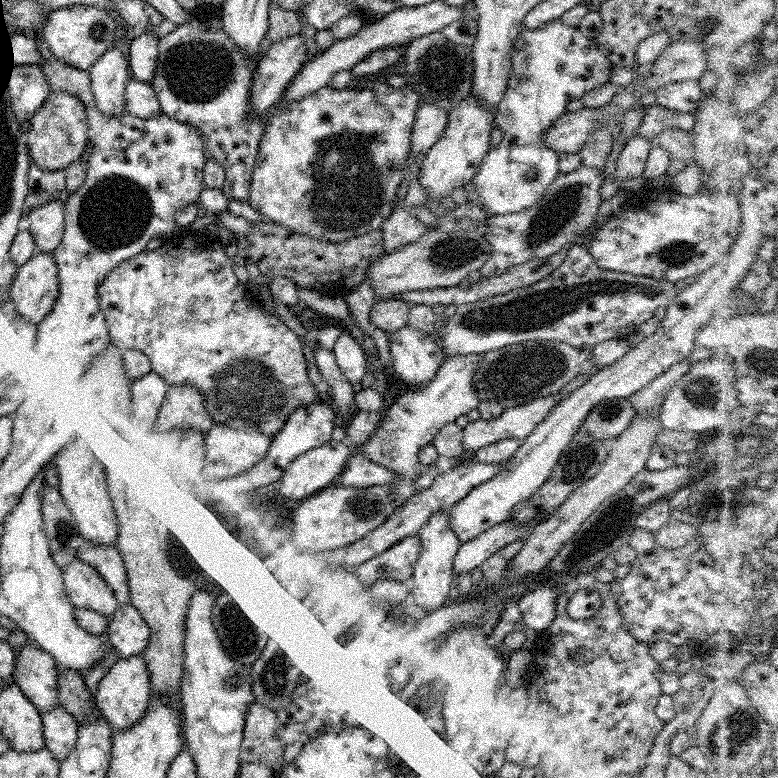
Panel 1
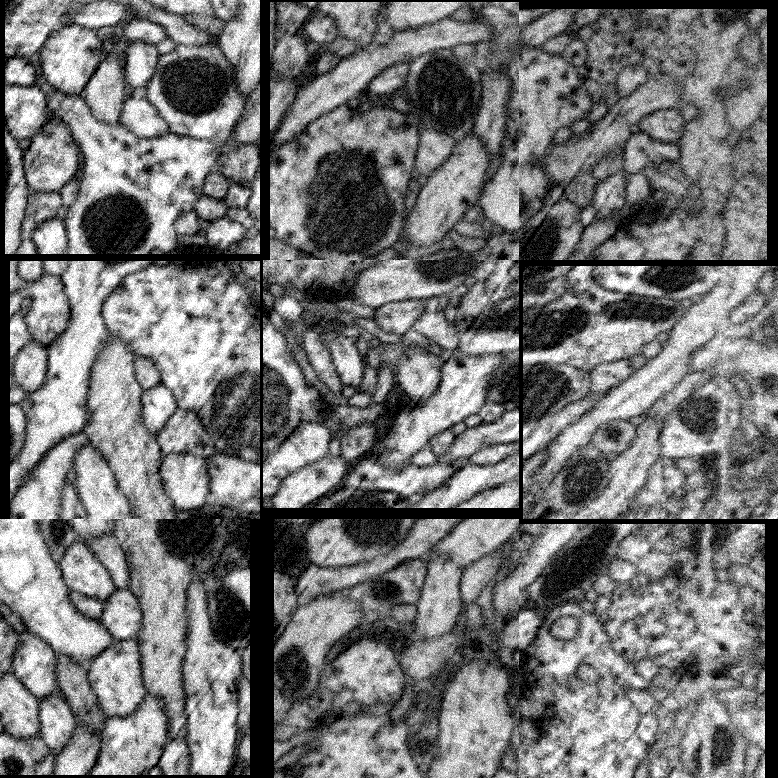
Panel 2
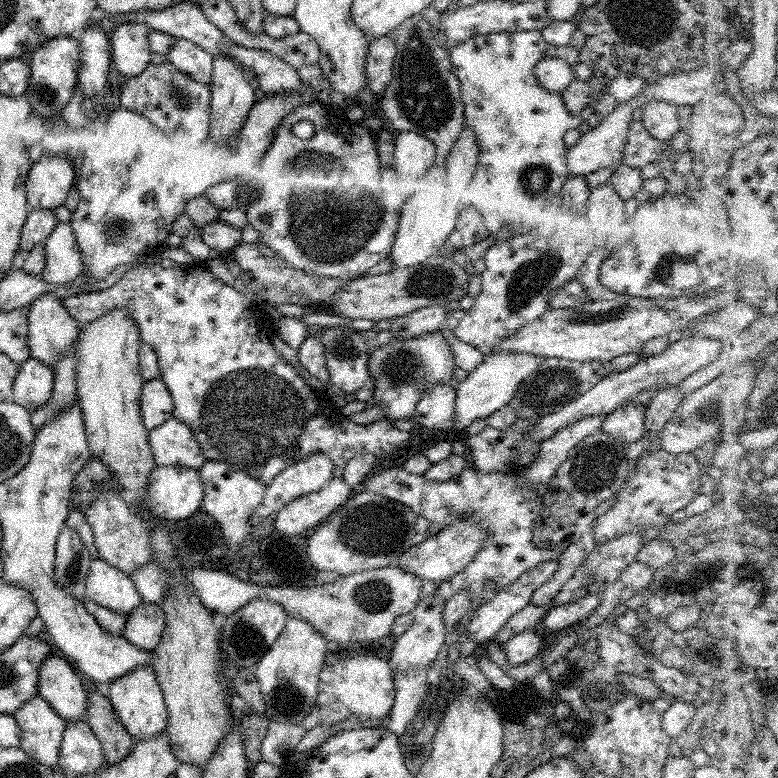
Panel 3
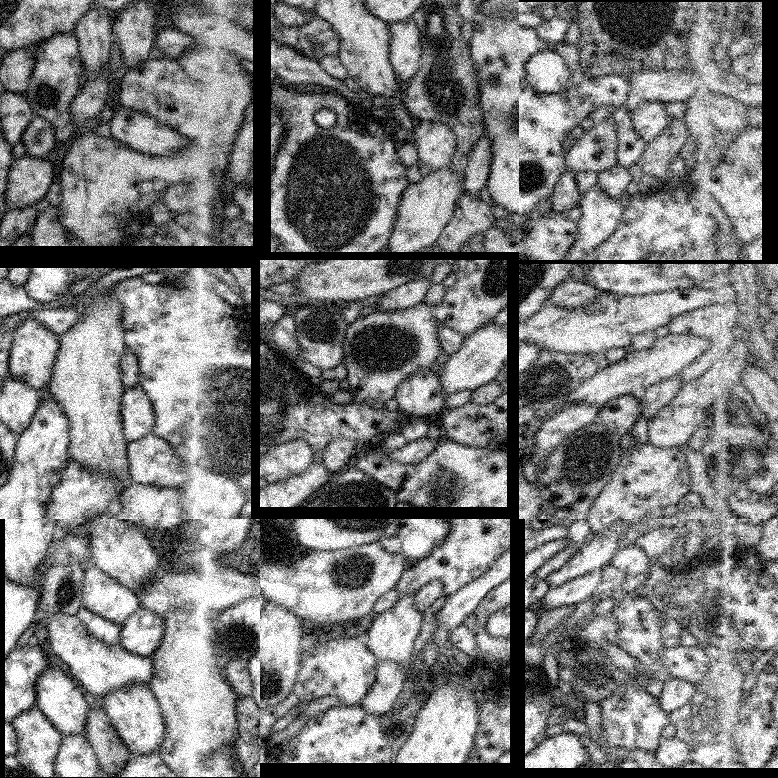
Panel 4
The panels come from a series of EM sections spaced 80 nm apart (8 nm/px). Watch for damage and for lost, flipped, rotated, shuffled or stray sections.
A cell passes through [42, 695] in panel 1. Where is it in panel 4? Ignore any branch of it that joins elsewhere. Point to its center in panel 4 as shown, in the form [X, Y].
[56, 698]

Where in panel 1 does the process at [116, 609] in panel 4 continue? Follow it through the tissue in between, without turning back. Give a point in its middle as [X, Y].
[86, 589]

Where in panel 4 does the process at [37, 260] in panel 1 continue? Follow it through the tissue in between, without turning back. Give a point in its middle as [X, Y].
[33, 349]

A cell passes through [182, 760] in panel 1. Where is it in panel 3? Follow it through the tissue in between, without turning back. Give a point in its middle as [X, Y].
[189, 777]

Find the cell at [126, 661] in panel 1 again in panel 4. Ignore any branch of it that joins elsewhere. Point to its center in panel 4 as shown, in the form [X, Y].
[134, 715]

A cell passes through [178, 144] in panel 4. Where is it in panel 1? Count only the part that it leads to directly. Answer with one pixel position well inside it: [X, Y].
[141, 101]

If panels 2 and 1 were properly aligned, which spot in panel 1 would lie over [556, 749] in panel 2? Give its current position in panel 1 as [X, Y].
[572, 729]

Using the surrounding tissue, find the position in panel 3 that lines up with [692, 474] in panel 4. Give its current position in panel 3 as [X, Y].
[702, 479]

